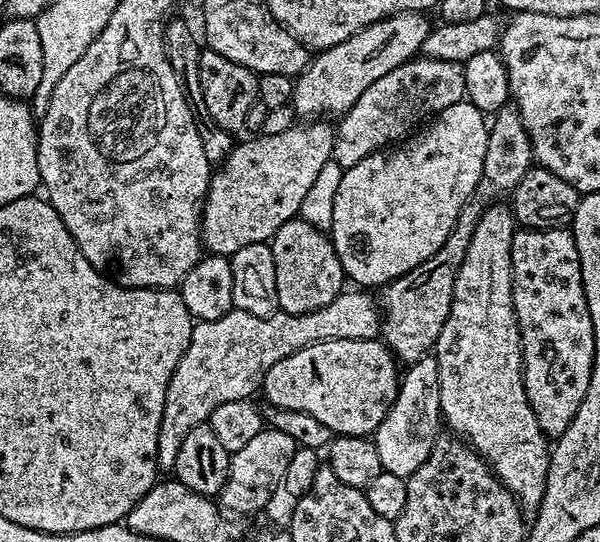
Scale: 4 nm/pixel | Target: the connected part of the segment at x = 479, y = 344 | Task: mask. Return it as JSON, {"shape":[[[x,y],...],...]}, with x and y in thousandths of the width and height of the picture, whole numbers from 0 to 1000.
{"shape":[[[823,376],[808,387],[808,395],[792,413],[792,428],[785,450],[778,450],[778,472],[758,509],[758,531],[755,533],[755,559],[752,576],[738,598],[738,613],[732,613],[732,627],[725,640],[725,659],[728,677],[732,679],[732,731],[735,732],[735,768],[740,784],[750,786],[757,803],[767,804],[780,814],[782,821],[815,854],[817,863],[825,876],[852,910],[862,917],[868,928],[868,939],[875,945],[892,945],[900,937],[908,906],[908,887],[915,869],[915,839],[918,836],[917,817],[912,814],[905,795],[898,790],[898,775],[892,775],[892,760],[885,760],[885,745],[878,738],[878,723],[872,708],[872,657],[868,655],[868,614],[865,598],[858,583],[855,566],[855,496],[852,494],[852,458],[855,456],[855,437],[862,426],[860,404],[855,400],[850,386],[837,376]]]}

